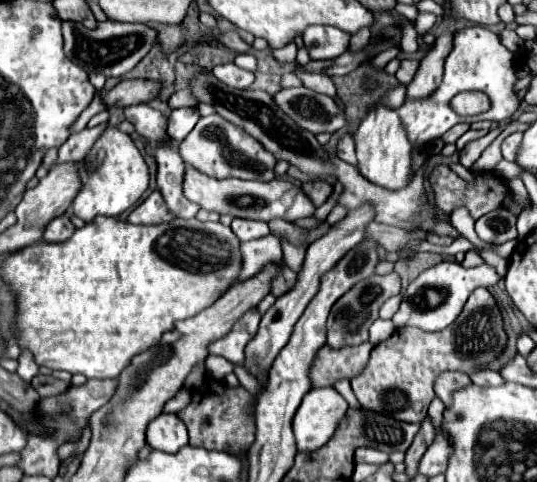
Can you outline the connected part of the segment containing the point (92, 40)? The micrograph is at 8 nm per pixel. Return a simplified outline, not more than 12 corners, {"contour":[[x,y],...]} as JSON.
{"contour":[[63,21],[65,55],[121,77],[157,43],[145,23]]}

